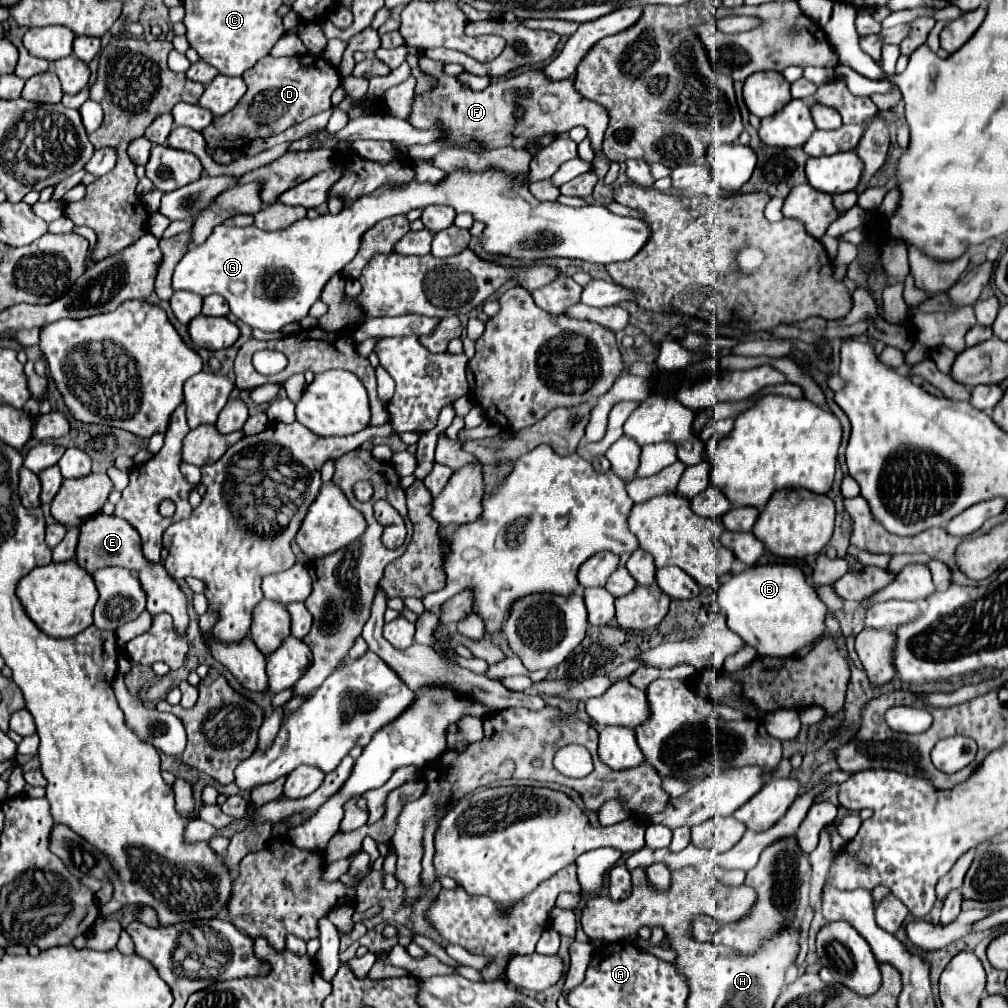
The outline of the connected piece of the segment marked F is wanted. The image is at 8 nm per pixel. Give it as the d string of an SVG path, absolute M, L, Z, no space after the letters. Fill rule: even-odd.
M418 53L418 69L424 75L430 75L436 79L436 87L426 89L424 93L414 93L412 111L408 115L408 123L418 129L428 129L434 121L440 121L444 129L448 131L448 137L442 141L456 141L456 143L468 143L472 139L480 141L484 149L494 147L508 147L514 145L518 139L518 147L528 145L530 141L540 139L542 135L560 135L568 133L576 125L584 125L588 129L588 139L594 145L594 151L602 147L604 131L608 127L608 113L602 105L584 99L576 87L574 79L568 81L552 81L544 75L540 69L524 71L514 77L504 77L494 83L490 83L484 91L472 91L466 87L458 77L450 77L444 73L444 63L428 59L426 55ZM554 95L558 97L560 105L556 111L544 111L540 107L540 97ZM518 105L524 109L524 115L516 119Z

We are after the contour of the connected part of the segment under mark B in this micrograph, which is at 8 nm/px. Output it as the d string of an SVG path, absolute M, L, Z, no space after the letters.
M776 563L748 567L722 583L718 603L728 617L728 627L764 657L794 657L800 649L826 635L824 619L828 609L796 565Z

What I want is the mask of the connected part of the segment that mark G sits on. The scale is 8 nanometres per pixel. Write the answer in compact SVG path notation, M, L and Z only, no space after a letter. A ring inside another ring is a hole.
M456 169L456 171L448 173L448 177L444 177L442 183L438 181L438 185L418 183L418 181L408 181L408 183L394 185L394 187L382 185L376 191L358 197L358 201L342 207L342 211L336 215L324 213L324 215L318 215L316 219L304 217L302 221L298 221L294 225L280 229L280 231L272 231L272 233L260 231L254 225L244 227L244 229L218 225L202 245L192 247L180 259L180 263L176 265L174 275L172 275L172 289L174 291L192 291L202 297L218 293L228 301L230 311L240 321L248 323L254 329L280 331L284 325L296 323L308 315L308 309L312 307L312 303L320 299L320 291L324 289L326 281L332 275L340 273L340 269L356 257L362 235L368 229L372 229L378 221L382 221L386 217L406 215L412 209L426 209L428 205L450 205L452 209L456 209L456 213L470 213L474 217L474 221L482 221L486 225L484 233L480 237L480 245L486 253L506 255L506 257L522 259L522 261L538 261L538 259L546 259L546 257L568 257L568 259L580 259L580 261L588 261L588 263L608 265L614 261L632 259L650 237L648 225L636 217L618 217L618 215L610 213L604 205L588 205L588 207L574 209L574 207L564 207L558 201L556 203L538 201L530 193L528 185L530 185L528 173L506 175L500 169L486 169L482 173ZM274 271L290 273L290 279L288 279L290 287L288 287L288 293L282 297L268 297L266 289L264 289L264 277Z

